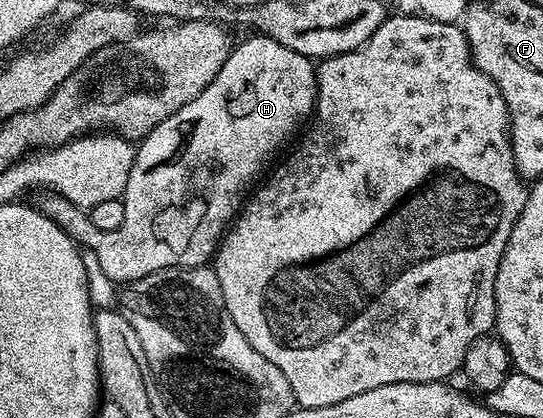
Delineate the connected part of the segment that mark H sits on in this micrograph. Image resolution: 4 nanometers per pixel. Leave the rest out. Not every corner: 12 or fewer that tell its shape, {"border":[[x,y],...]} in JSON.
{"border":[[233,49],[136,146],[115,230],[39,210],[110,281],[205,265],[316,109],[316,66]]}

